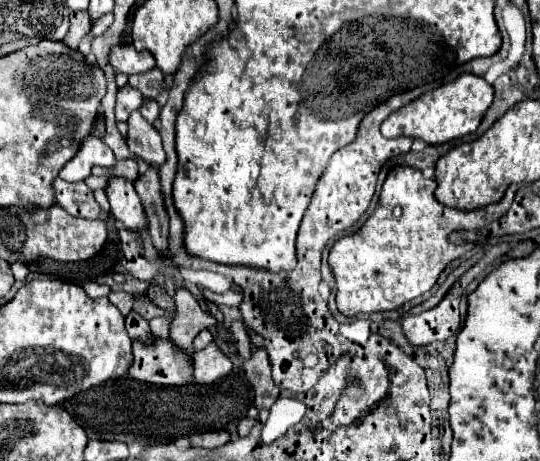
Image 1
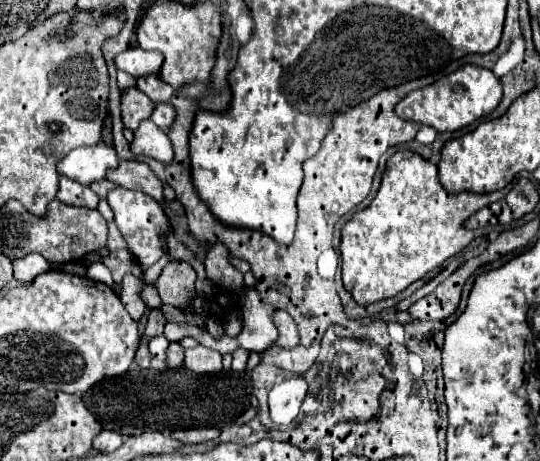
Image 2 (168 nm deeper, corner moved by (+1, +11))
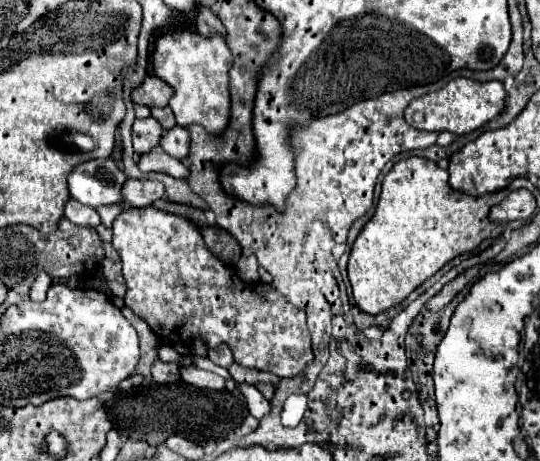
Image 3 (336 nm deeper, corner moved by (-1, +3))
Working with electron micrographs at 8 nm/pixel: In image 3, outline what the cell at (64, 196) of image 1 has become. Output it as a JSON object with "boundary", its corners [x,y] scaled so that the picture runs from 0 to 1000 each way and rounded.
{"boundary":[[[130,432],[122,440],[119,471],[126,479],[133,479],[137,488],[144,488],[144,492],[170,492],[170,497],[178,497],[185,488],[185,471],[181,471],[178,453],[167,453],[159,445],[144,445],[144,436],[137,436],[137,432]]]}

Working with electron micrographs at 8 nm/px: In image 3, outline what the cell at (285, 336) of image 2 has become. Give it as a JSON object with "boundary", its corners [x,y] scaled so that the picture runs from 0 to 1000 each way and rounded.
{"boundary":[[[285,449],[226,458],[207,488],[207,536],[226,566],[226,597],[233,610],[230,662],[267,692],[300,740],[352,748],[359,735],[374,735],[385,757],[404,757],[419,744],[441,792],[470,796],[515,818],[548,818],[581,783],[563,670],[544,666],[507,627],[481,636],[452,614],[426,575],[381,536],[378,514],[356,475],[304,462]]]}

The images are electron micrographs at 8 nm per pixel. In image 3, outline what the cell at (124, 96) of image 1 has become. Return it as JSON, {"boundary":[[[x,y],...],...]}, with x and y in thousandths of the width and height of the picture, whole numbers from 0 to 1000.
{"boundary":[[[270,254],[270,258],[252,258],[248,275],[244,275],[244,297],[248,297],[248,328],[256,336],[278,332],[300,302],[304,280],[293,271],[293,262],[285,262],[285,254]]]}

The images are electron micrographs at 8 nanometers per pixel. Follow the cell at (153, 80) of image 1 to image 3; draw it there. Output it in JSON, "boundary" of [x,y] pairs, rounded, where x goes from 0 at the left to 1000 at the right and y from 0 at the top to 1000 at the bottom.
{"boundary":[[[293,232],[293,236],[281,236],[281,249],[296,262],[296,271],[300,271],[304,284],[311,284],[311,280],[319,280],[319,275],[326,271],[322,245],[319,245],[315,232]]]}

